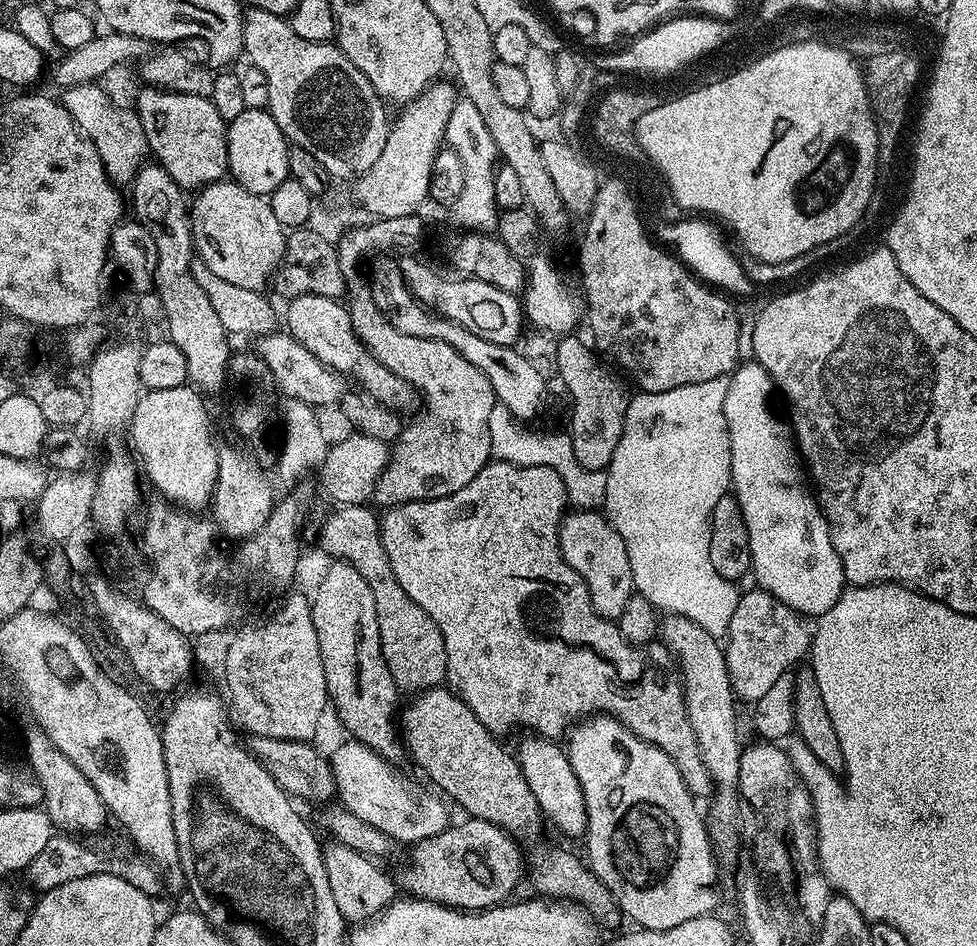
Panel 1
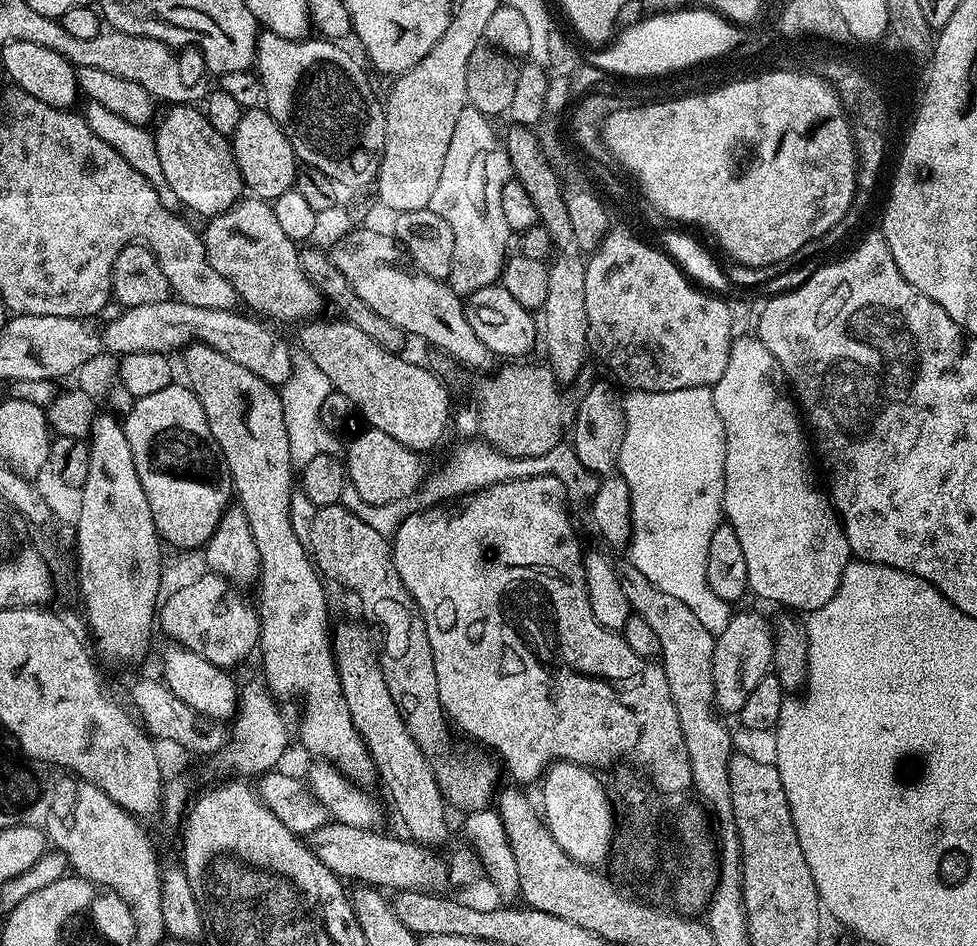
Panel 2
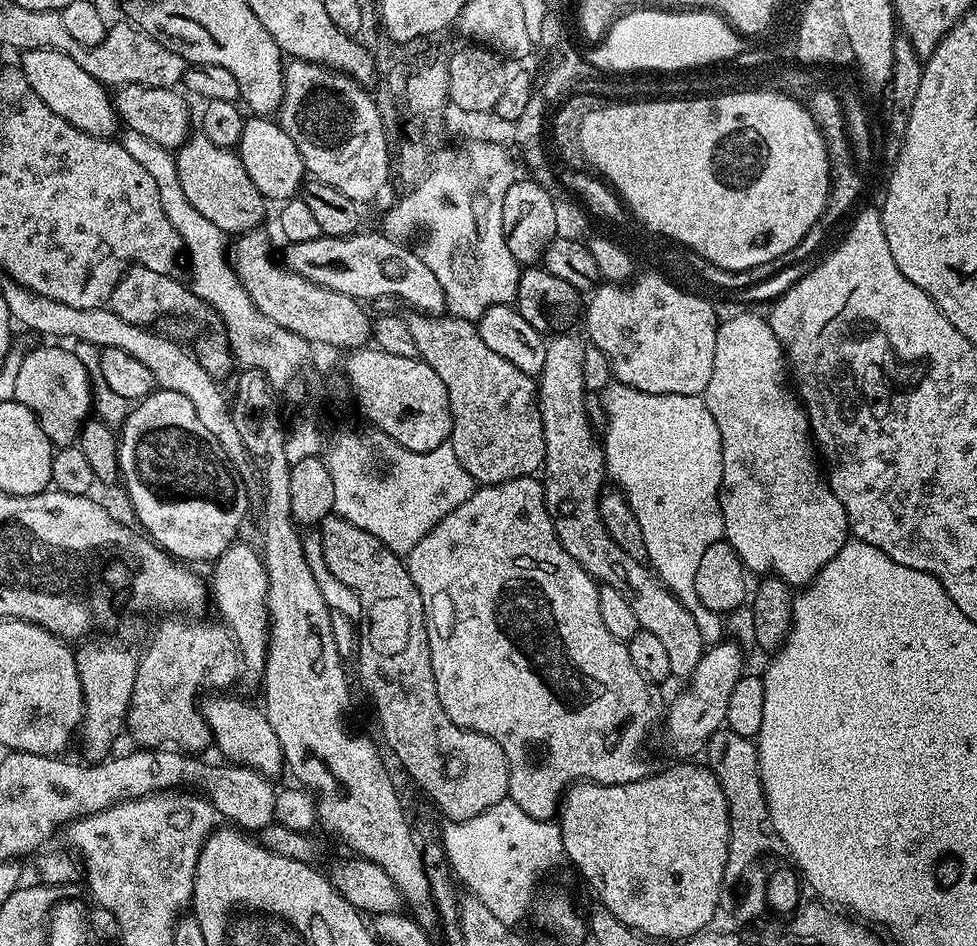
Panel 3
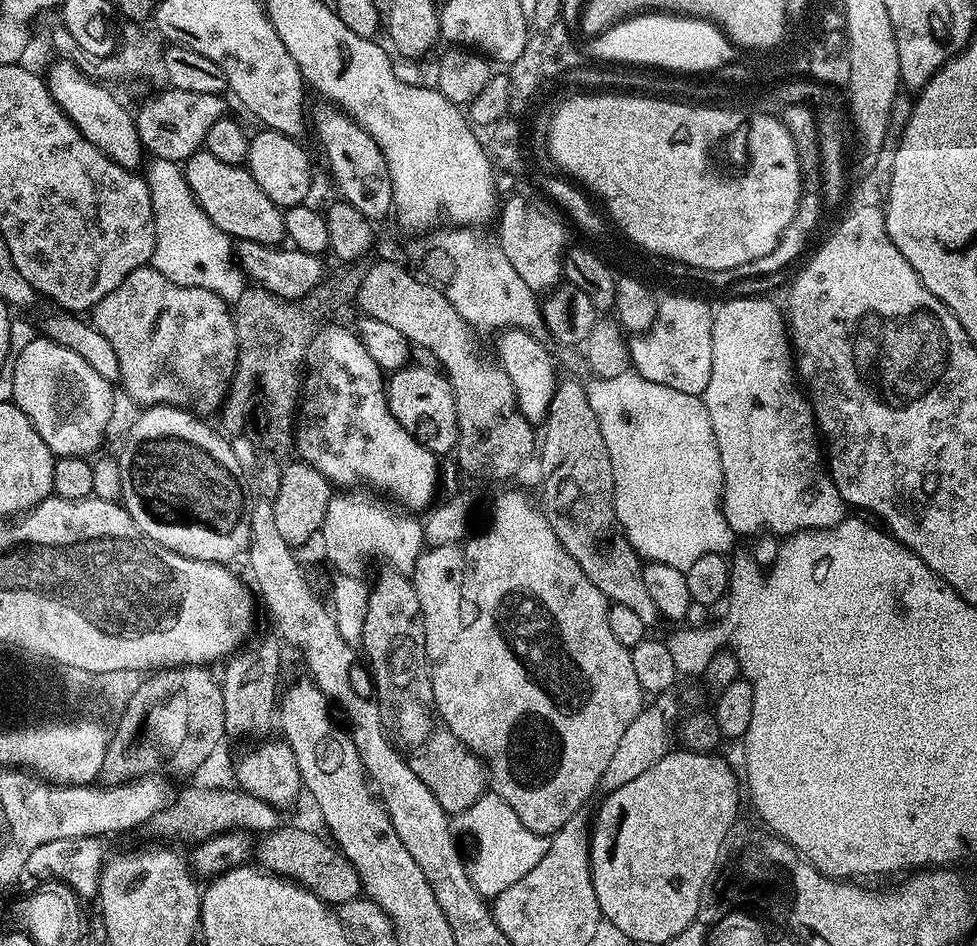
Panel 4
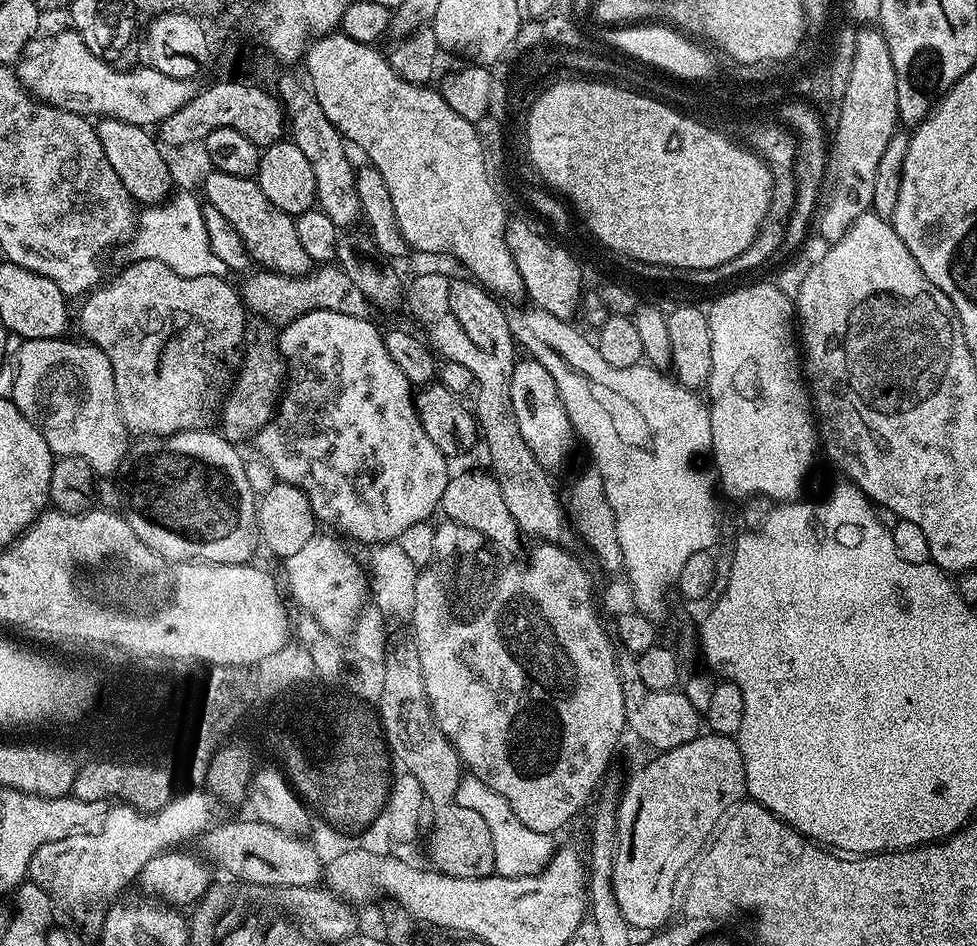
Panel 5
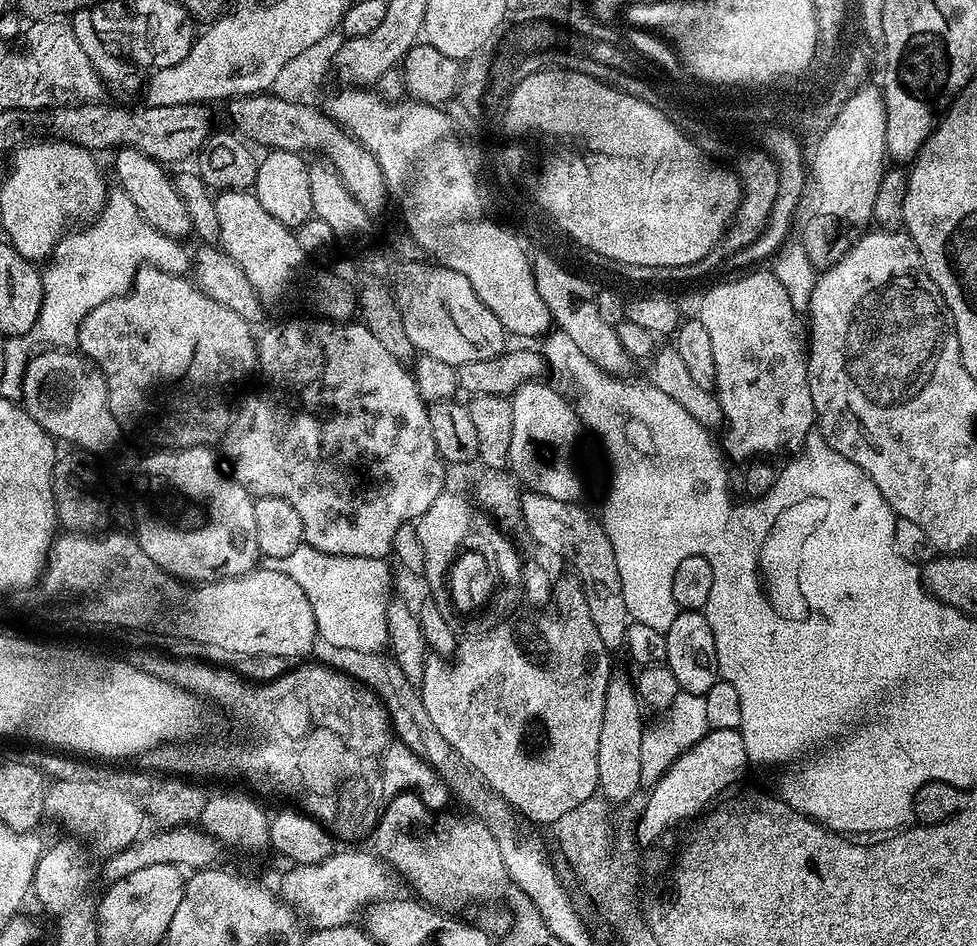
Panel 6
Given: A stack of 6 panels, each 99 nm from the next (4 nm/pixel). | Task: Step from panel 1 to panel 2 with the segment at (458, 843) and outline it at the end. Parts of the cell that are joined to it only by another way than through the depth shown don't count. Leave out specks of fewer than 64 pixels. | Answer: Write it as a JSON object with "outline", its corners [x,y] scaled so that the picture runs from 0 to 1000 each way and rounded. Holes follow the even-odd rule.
{"outline":[[[339,868],[318,881],[315,893],[322,905],[349,929],[364,930],[360,932],[401,941],[399,943],[448,943],[452,941],[458,924],[465,934],[481,934],[489,926],[492,927],[492,910],[482,897],[476,896],[465,902],[458,922],[455,911],[443,902],[443,897],[416,886],[409,888],[389,881],[384,876],[373,877]]]}

